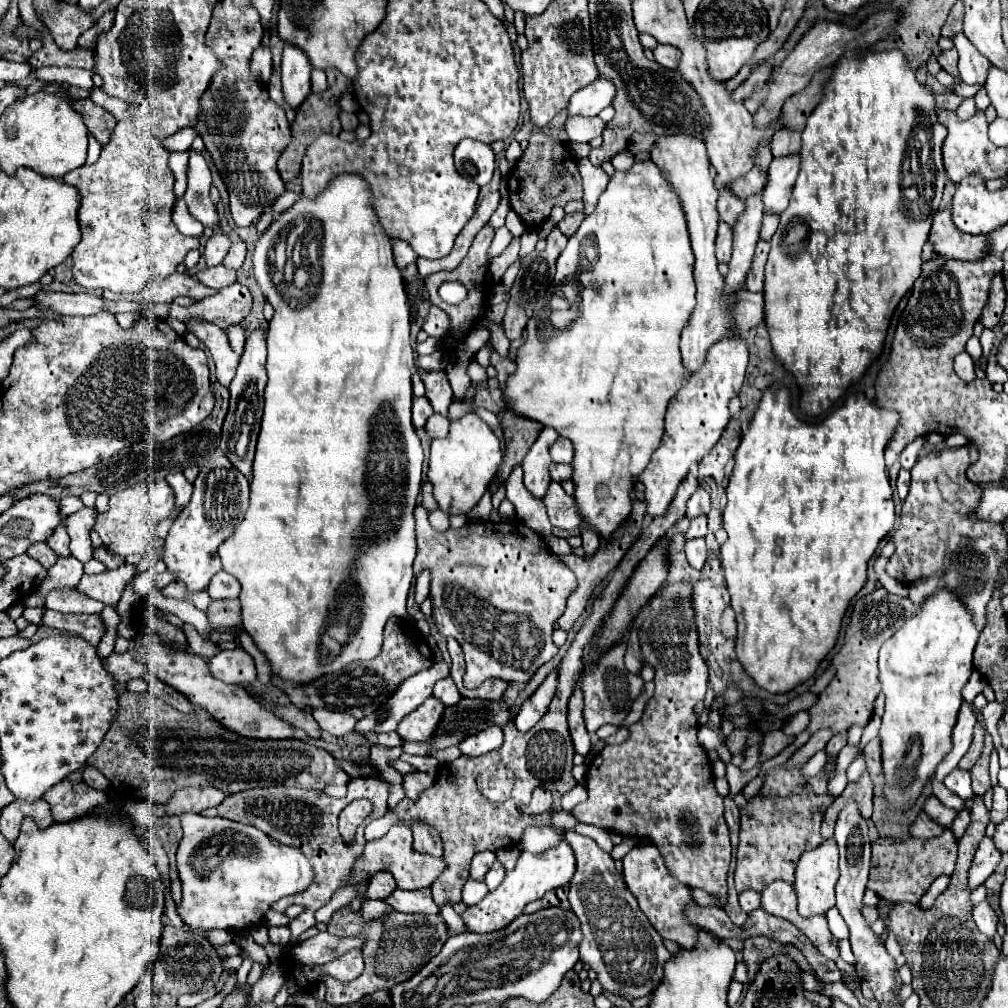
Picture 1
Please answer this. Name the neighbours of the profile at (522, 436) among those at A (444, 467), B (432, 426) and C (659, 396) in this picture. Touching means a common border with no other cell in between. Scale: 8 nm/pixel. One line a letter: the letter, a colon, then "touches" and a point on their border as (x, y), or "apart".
A: touches (496, 471)
B: apart
C: touches (525, 417)

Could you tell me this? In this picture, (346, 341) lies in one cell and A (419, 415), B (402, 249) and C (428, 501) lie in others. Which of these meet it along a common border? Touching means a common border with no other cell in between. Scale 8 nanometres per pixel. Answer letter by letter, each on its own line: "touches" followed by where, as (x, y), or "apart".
A: touches (410, 414)
B: touches (393, 256)
C: touches (420, 492)

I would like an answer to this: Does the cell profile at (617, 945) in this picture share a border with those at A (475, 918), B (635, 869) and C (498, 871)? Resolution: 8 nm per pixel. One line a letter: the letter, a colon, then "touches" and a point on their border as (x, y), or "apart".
A: touches (575, 858)
B: touches (640, 907)
C: apart

